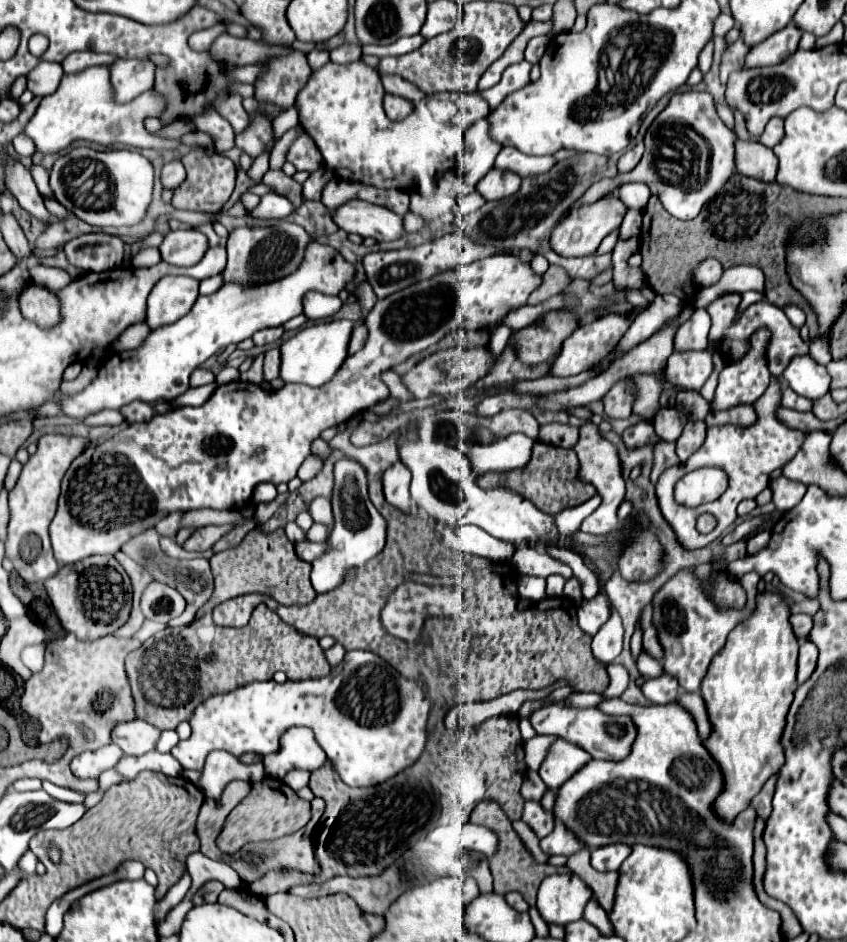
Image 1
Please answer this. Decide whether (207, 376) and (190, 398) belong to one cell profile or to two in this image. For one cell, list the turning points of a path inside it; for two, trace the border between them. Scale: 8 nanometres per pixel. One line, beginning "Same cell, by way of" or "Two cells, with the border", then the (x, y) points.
Two cells, with the border (189, 386), (196, 388), (199, 386), (215, 383)

